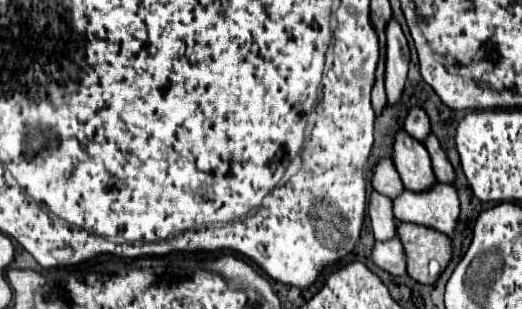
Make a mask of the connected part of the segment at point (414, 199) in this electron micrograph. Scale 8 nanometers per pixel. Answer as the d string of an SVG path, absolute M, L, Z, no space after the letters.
M436 183L424 193L404 191L394 199L394 215L402 223L422 225L452 237L460 217L458 193L444 183Z

